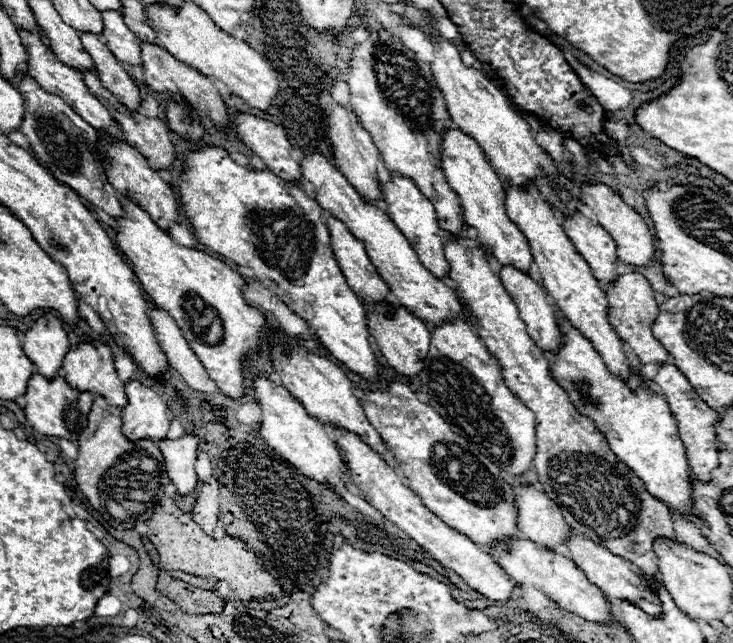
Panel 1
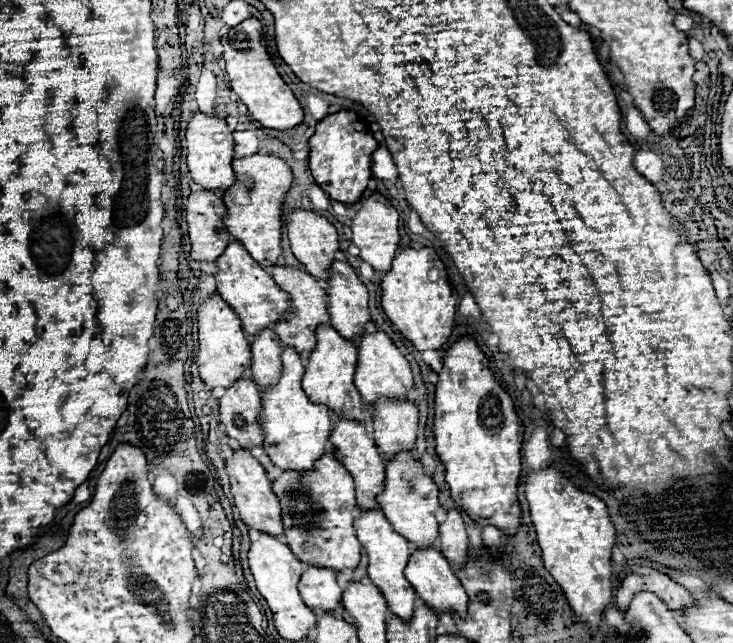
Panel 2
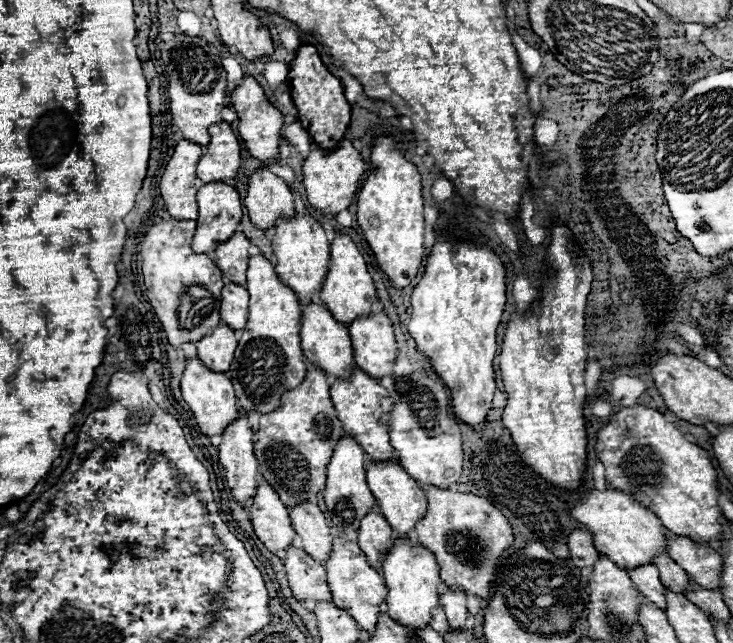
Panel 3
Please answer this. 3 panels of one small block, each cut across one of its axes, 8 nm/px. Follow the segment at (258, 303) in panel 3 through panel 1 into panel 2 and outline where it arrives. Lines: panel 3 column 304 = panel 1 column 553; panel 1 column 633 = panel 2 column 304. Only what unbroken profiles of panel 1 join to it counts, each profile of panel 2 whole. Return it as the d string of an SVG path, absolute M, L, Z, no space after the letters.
M284 346L280 360L282 360L280 380L270 388L260 390L262 410L258 424L264 430L262 448L270 456L270 460L284 470L300 470L300 472L312 470L314 462L326 452L326 440L332 428L330 410L324 404L312 404L306 392L302 390L304 364L296 348Z

